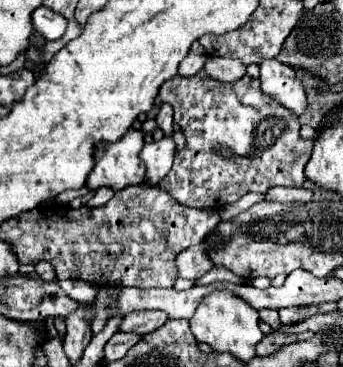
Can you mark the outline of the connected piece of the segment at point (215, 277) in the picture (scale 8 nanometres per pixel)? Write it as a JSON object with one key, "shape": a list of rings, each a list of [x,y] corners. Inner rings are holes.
{"shape":[[[215,267],[197,280],[196,286],[209,285],[215,281],[228,281],[236,285],[248,282],[245,278],[240,278],[224,267]]]}

